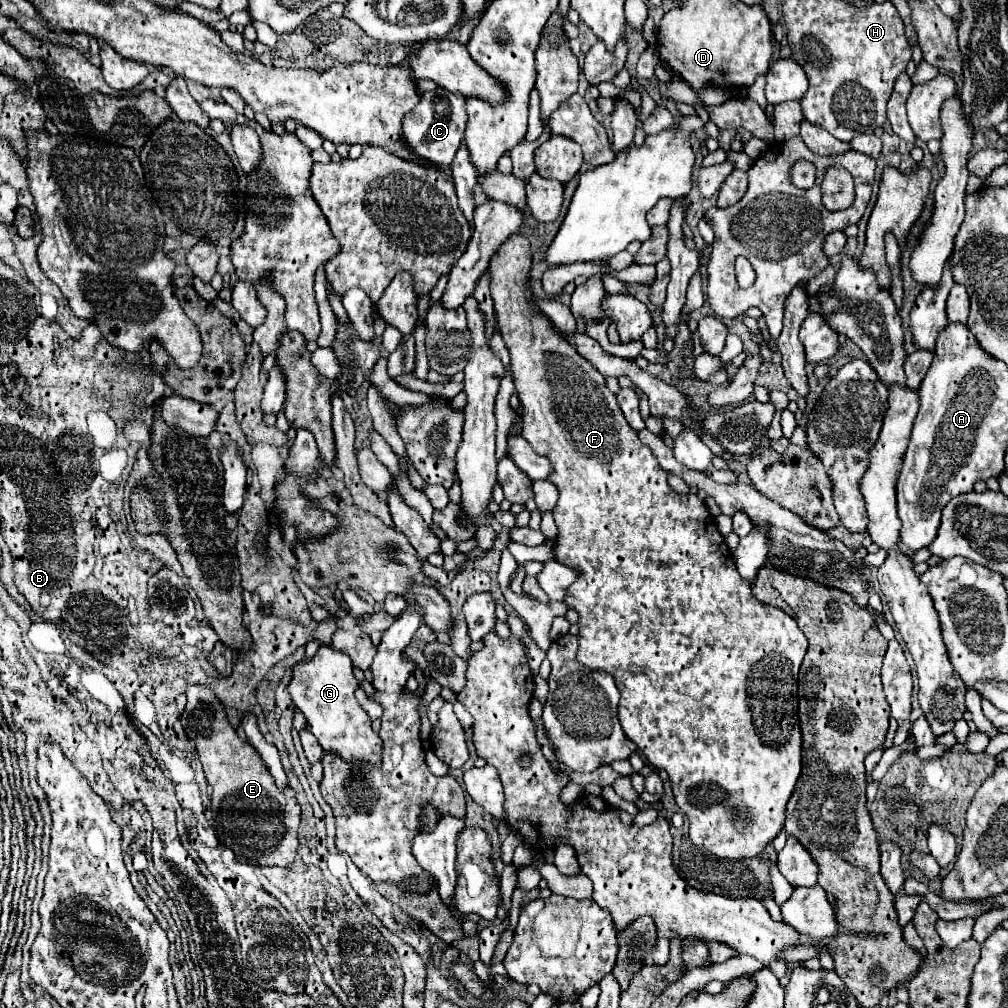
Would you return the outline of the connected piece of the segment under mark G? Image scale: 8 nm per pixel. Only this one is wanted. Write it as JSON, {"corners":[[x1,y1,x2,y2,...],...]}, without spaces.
{"corners":[[321,645,311,659,303,659,291,667,291,681,287,689,295,707,305,715,311,733,317,737,319,745,325,751,337,753,343,761,351,765,365,763,379,769,383,745,379,735,371,727,369,715,355,699,359,683,353,677,351,659,345,653]]}

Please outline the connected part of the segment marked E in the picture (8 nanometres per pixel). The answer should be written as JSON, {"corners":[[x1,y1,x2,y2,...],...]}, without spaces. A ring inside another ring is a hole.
{"corners":[[191,685,187,689,187,707,181,715,181,725,185,727,187,737,191,737,195,741,207,783,213,787,211,827,215,829,215,835,221,841,221,845,231,849,239,859,247,859,259,867,275,867,275,865,287,867,287,865,291,865,297,855,297,845,299,845,297,829,299,829,299,815,301,815,301,809,295,801,293,789,287,787,287,793,279,793,273,777,269,775,267,767,263,765,263,759,259,757,259,753,247,741,243,741,237,735,237,731,229,725,229,721,223,713,223,705,207,687]]}

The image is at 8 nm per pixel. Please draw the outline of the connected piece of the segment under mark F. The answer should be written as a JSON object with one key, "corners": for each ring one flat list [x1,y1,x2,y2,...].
{"corners":[[517,233,511,235,495,253,495,257,489,263,489,277,491,277,491,295,495,303,495,317,499,331,503,335,503,341,511,353,511,373,515,381,515,389,521,401,521,415,523,415,523,437,529,441,529,445,551,459,555,473,549,477,551,483,559,489,559,501,553,509,553,517,559,529,557,543,555,543,555,555,557,559,573,569,579,569,581,577,567,589,565,603,579,611,579,651,577,659,595,671,609,673,617,689,621,693,619,699,619,723,625,731,625,735,635,741,639,751,647,757,647,761,657,767,665,769,671,787,675,793,675,801,683,815,689,819,689,837,695,845,703,845,709,853,727,857,727,859,745,859,755,857,763,851,763,847,777,837,777,833,783,829,785,823,785,807,791,799,791,793,795,789,795,783,803,769,803,735,799,727,799,699,797,699,797,673,803,661,803,655,807,651,807,637,799,629,793,617,789,617,785,611,763,605,755,601,751,593,751,583,743,581,735,569,733,555,729,553,727,543,723,541,723,535,719,533,711,513,707,511,705,503,689,493,689,495,675,495,671,493,667,485,667,475,663,469,659,469,659,463,655,461,651,449,643,445,637,437,637,431,629,427,629,423,623,417,623,411,619,409,617,397,607,389,605,377,585,359,579,357,579,353,573,349,573,345,555,329,555,325,549,321,547,315,543,315,535,303,533,303,533,289,531,289,531,243,525,235]]}

